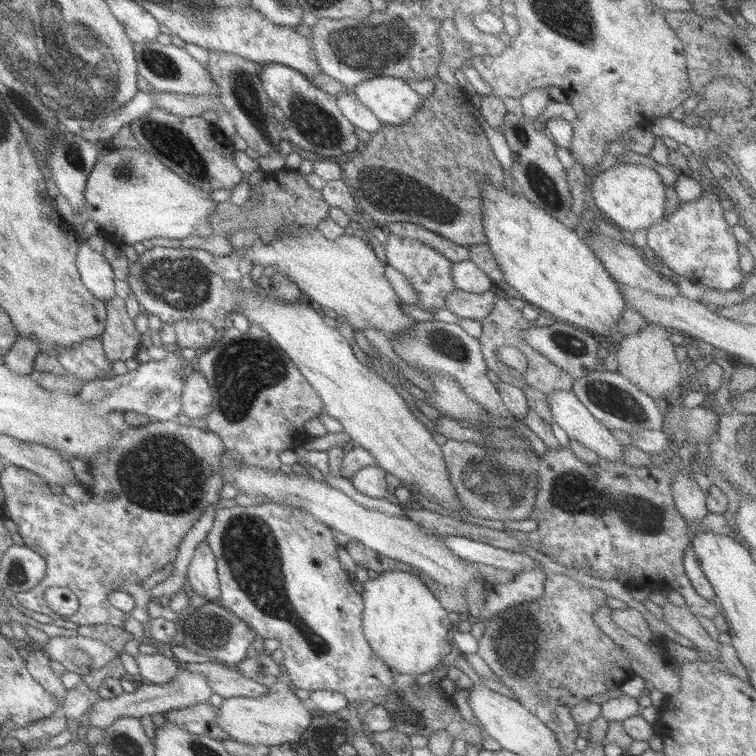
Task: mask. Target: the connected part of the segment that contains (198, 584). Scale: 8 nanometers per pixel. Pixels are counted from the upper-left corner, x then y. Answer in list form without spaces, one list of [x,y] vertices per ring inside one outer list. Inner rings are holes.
[[[205,540],[201,541],[192,554],[189,565],[186,567],[185,586],[190,587],[193,594],[203,596],[208,602],[216,603],[217,595],[219,594],[218,579],[216,576],[216,564],[213,553]]]

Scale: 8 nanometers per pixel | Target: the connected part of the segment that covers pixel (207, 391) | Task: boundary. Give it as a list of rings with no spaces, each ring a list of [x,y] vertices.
[[[191,371],[182,384],[180,412],[189,420],[204,418],[211,410],[212,392],[206,378],[199,371]]]

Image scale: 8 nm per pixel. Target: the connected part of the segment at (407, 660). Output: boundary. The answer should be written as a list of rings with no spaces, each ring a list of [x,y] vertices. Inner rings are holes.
[[[401,570],[385,571],[377,574],[373,580],[364,582],[362,592],[361,628],[363,636],[371,650],[390,668],[391,672],[415,675],[435,669],[444,659],[453,655],[453,645],[449,640],[453,627],[447,619],[447,611],[433,596],[433,593],[417,578]]]

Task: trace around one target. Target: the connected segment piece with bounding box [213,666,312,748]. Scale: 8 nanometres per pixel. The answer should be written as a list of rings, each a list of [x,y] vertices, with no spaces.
[[[281,666],[277,680],[267,687],[264,695],[257,698],[233,697],[222,699],[215,715],[215,726],[223,729],[232,740],[243,744],[263,744],[274,747],[278,744],[295,742],[301,733],[309,727],[312,720],[308,705],[296,695]]]

